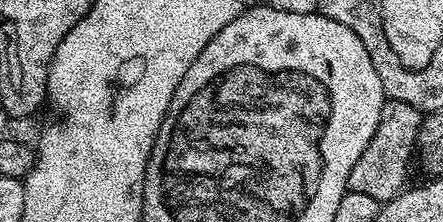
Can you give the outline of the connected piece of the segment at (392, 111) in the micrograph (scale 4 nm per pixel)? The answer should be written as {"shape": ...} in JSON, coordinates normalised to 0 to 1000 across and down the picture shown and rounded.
{"shape":[[[874,446],[862,473],[858,550],[831,658],[822,658],[822,694],[804,712],[804,748],[795,748],[795,784],[786,784],[783,851],[804,874],[831,874],[856,910],[892,901],[919,842],[916,806],[926,793],[926,734],[932,721],[937,734],[939,721],[944,590],[955,536],[957,509],[939,495],[939,477],[921,477],[921,459]]]}

